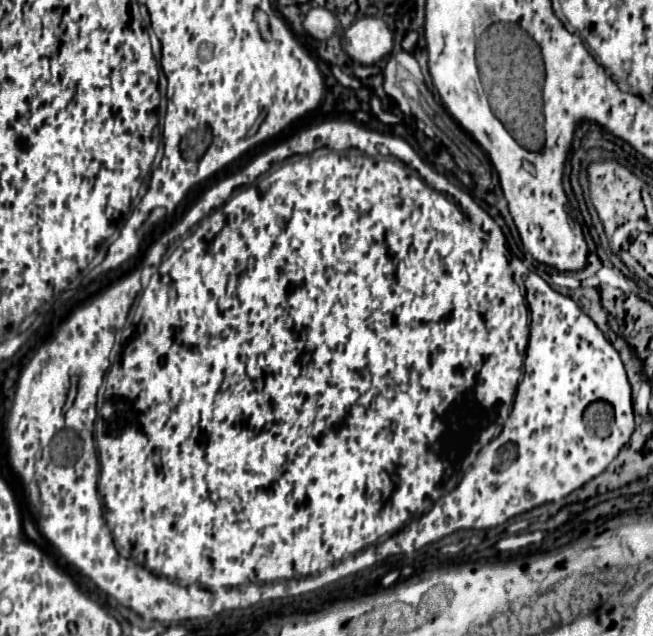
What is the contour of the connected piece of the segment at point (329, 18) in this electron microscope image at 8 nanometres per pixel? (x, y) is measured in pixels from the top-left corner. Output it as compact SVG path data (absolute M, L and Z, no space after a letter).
M316 7L306 13L304 31L316 39L330 39L338 29L336 15L328 9Z

